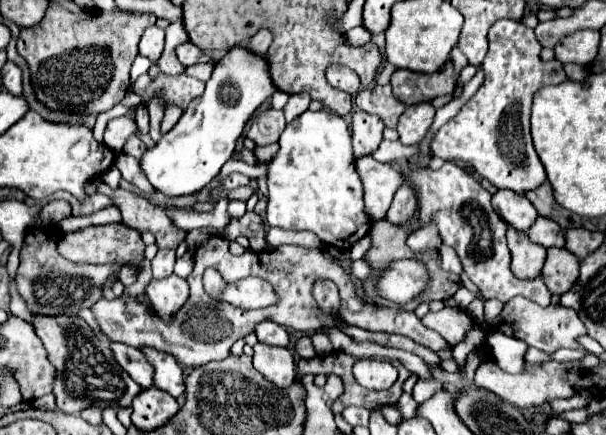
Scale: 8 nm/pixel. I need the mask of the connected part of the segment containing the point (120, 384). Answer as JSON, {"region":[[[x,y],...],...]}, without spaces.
{"region":[[[37,315],[35,321],[37,337],[43,341],[49,361],[57,369],[57,379],[53,387],[53,395],[57,397],[57,409],[63,413],[77,415],[85,407],[129,407],[131,401],[143,391],[113,359],[113,353],[107,341],[101,341],[93,335],[91,327],[79,315],[57,315],[43,317]]]}

